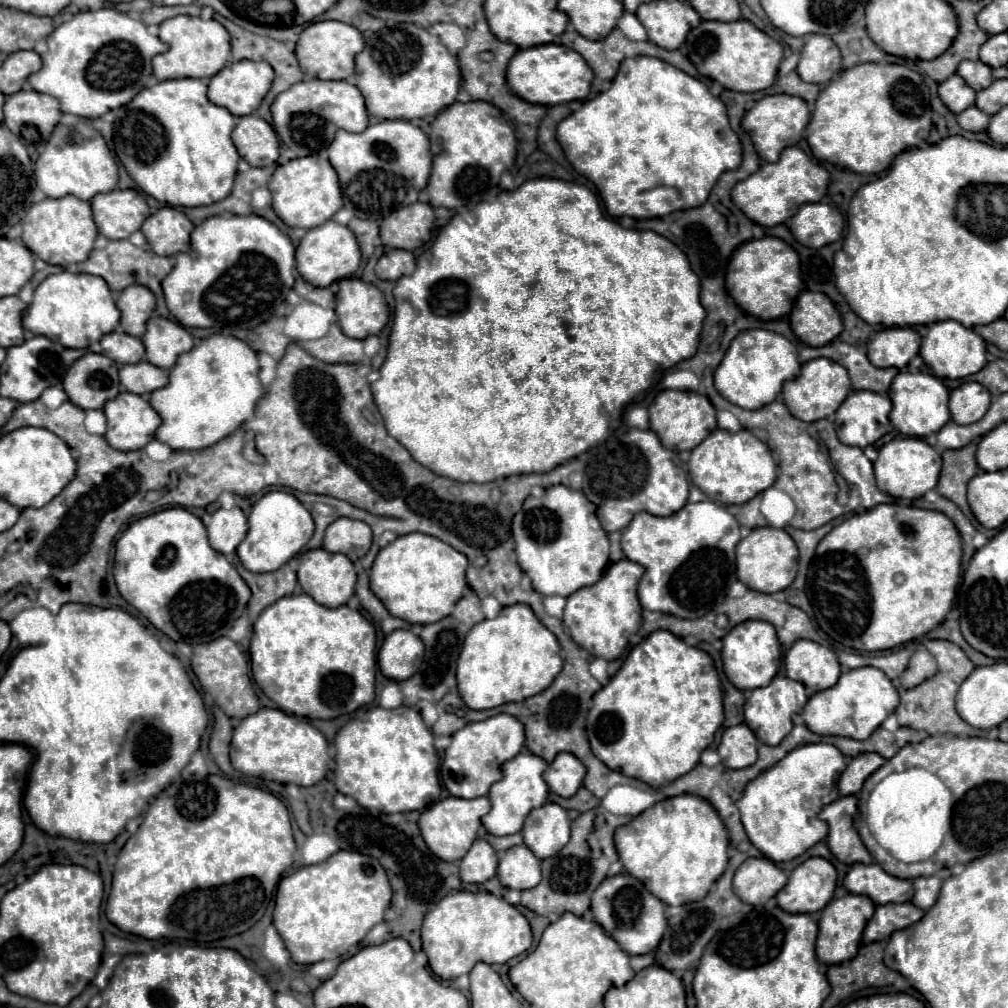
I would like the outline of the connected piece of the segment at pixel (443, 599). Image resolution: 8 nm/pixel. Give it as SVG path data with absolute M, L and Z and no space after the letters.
M409 533L383 547L371 567L371 589L391 615L409 623L437 623L451 615L467 587L467 557L437 537Z

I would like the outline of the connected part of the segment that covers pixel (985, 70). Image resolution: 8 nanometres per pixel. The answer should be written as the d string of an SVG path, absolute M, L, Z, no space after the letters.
M963 61L957 69L957 73L965 79L965 83L969 83L969 87L973 87L975 91L981 91L985 87L989 87L993 83L993 75L991 75L991 67L981 63L981 61Z

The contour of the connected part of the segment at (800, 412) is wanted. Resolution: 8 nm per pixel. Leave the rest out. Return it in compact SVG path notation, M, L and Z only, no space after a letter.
M819 357L819 359L807 361L801 367L801 375L797 379L785 383L783 401L789 407L793 417L797 417L801 421L819 421L819 419L831 419L849 391L851 391L851 383L849 383L847 369L831 359Z

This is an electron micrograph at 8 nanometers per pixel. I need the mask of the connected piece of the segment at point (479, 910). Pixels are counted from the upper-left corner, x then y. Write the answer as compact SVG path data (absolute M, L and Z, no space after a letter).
M455 891L443 897L425 915L421 939L423 951L429 957L429 967L441 979L455 979L459 975L465 975L477 961L489 965L507 963L509 959L525 953L533 943L529 921L505 899L495 897L487 891Z

